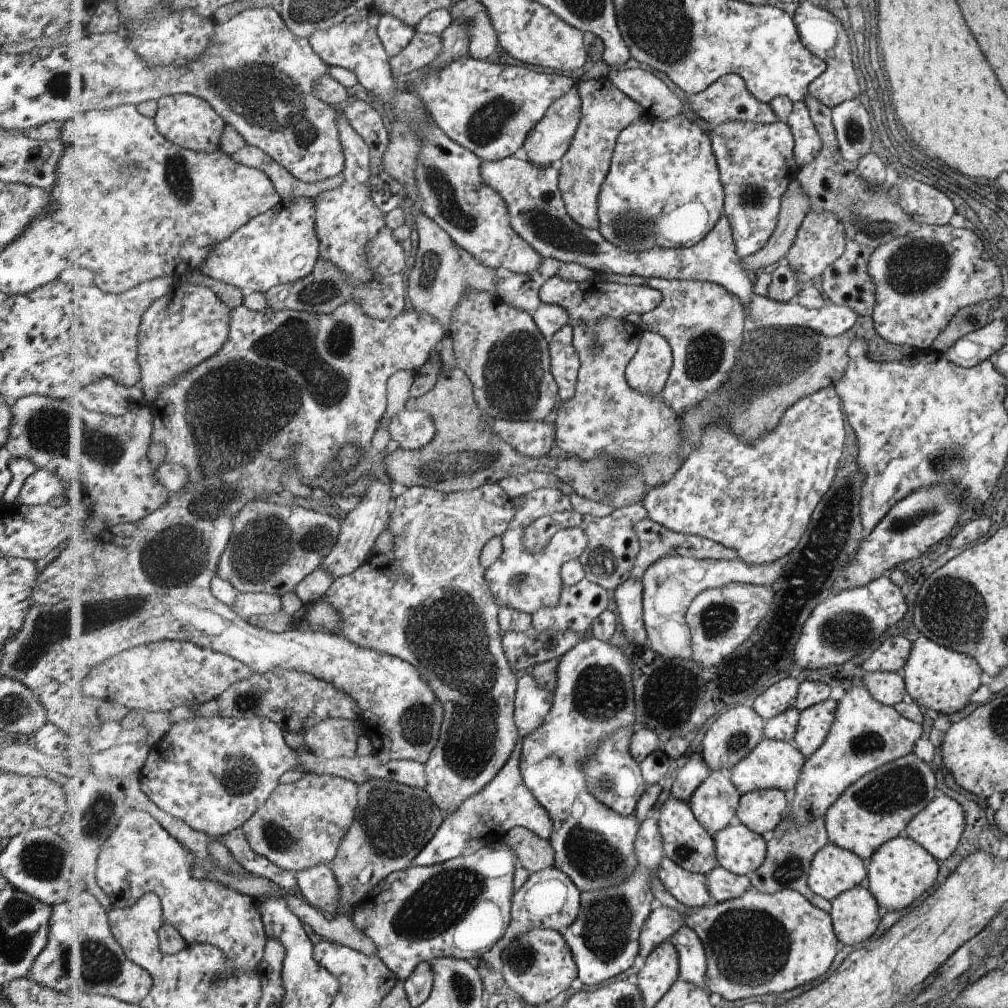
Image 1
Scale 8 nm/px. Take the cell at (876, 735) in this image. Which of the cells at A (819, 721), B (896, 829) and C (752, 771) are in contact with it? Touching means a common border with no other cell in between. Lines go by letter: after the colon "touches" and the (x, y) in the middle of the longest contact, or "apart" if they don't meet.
A: touches (829, 732)
B: touches (863, 776)
C: touches (799, 776)

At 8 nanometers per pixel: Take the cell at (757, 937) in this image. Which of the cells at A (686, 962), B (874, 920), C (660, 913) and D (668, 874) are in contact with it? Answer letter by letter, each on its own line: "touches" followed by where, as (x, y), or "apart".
A: touches (705, 952)
B: touches (833, 928)
C: touches (676, 909)
D: touches (679, 899)

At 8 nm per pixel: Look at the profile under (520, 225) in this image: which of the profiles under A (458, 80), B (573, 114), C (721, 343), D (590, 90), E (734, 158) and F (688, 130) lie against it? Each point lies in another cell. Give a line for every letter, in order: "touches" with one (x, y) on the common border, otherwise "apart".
A: touches (497, 160)
B: touches (540, 164)
C: touches (710, 281)
D: touches (565, 205)
E: touches (733, 235)
F: touches (659, 246)

